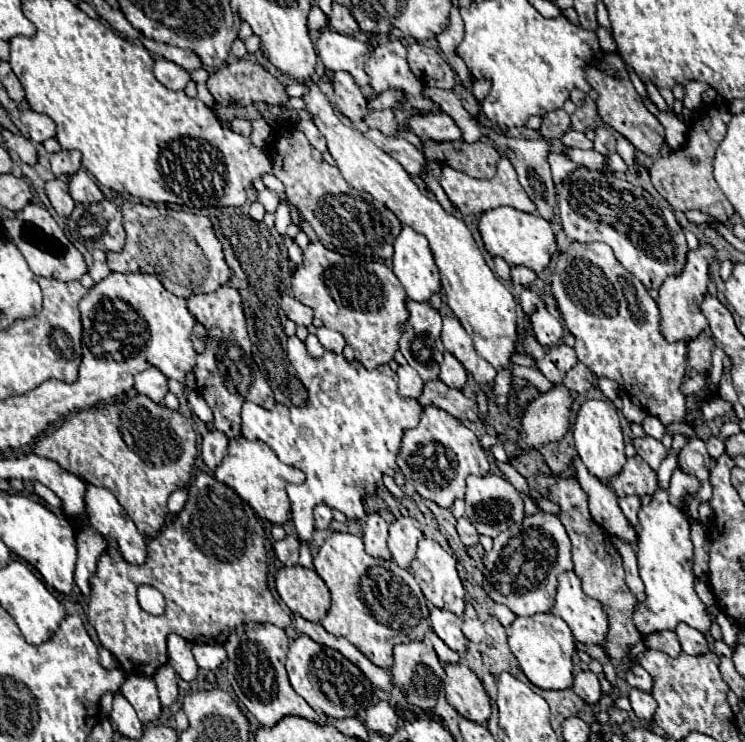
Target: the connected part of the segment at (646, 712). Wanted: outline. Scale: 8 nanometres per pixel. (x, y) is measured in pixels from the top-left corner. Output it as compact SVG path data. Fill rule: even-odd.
M632 689L628 699L630 699L632 711L636 713L638 719L652 721L654 713L656 713L656 701L654 701L654 697L650 693L640 693L638 689Z

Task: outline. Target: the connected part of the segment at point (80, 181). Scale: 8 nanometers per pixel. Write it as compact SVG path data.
M82 169L70 177L70 193L76 203L84 203L84 205L90 205L90 203L104 199L96 181Z

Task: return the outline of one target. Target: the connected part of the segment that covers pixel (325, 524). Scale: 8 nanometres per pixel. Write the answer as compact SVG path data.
M318 505L314 509L314 519L316 519L316 529L322 529L326 531L332 523L332 509L326 507L326 505Z

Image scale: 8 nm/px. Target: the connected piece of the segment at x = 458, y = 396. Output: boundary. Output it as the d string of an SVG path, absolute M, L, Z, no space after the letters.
M440 379L426 381L418 401L422 407L428 407L428 405L438 407L464 423L478 419L478 405L472 399L468 399L460 389L448 387Z

